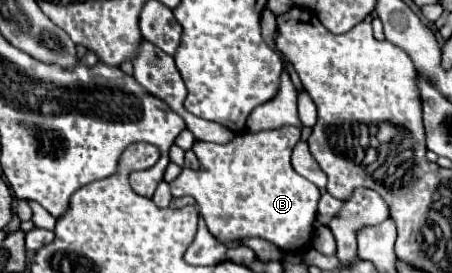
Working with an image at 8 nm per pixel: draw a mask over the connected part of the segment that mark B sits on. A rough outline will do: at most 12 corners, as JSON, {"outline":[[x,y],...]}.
{"outline":[[301,128],[195,142],[171,194],[221,242],[309,250],[321,194]]}

